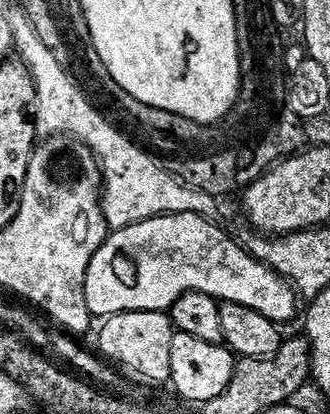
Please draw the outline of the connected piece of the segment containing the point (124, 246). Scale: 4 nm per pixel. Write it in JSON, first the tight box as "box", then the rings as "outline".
{"box":[84,211,299,325],"outline":[[[191,211],[157,215],[142,219],[127,227],[119,227],[107,234],[98,246],[88,273],[84,277],[84,297],[88,301],[91,316],[105,317],[121,311],[164,311],[184,293],[199,291],[222,303],[239,303],[254,309],[257,313],[277,325],[284,325],[298,311],[299,296],[293,287],[246,250],[241,242],[229,239],[207,216]]]}

